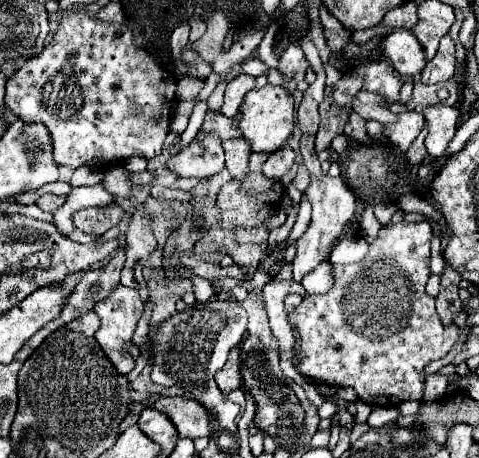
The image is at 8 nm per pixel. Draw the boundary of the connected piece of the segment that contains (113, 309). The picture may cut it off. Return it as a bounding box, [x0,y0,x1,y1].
[95,284,143,374]

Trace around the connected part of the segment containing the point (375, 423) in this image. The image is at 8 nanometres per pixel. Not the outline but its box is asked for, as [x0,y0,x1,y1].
[367,406,401,428]

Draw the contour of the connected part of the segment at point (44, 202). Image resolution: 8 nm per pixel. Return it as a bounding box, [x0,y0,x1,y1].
[35,194,65,212]

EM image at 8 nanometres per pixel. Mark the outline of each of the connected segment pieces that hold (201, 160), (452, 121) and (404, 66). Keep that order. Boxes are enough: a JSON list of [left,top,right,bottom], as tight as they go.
[[167,134,225,178],[423,104,459,158],[381,28,425,76]]

